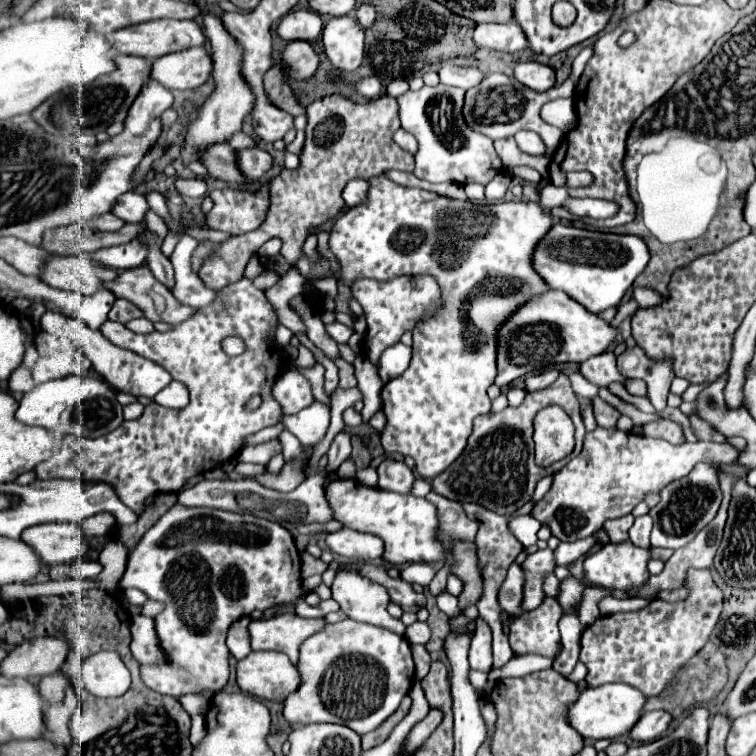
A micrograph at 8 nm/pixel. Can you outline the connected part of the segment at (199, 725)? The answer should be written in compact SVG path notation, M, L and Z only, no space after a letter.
M192 716L190 735L188 738L193 748L196 748L202 738L204 738L204 734L206 734L206 721L204 716Z

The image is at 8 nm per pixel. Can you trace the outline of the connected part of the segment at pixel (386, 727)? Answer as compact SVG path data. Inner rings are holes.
M406 696L404 700L402 700L402 704L400 704L400 708L388 718L388 720L384 720L384 724L380 724L376 730L372 730L372 732L368 732L368 734L364 734L362 736L362 750L370 750L370 748L374 748L374 746L378 746L380 742L384 742L386 738L388 738L388 734L392 732L392 728L408 714L408 710L410 710L410 704L412 704L412 700Z

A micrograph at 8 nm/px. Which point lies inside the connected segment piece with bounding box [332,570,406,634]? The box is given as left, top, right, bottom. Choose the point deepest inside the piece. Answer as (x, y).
(362, 599)

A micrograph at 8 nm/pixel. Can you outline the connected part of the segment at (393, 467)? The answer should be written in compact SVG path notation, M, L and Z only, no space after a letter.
M384 460L378 466L378 486L398 494L410 494L414 484L414 472L398 460Z

